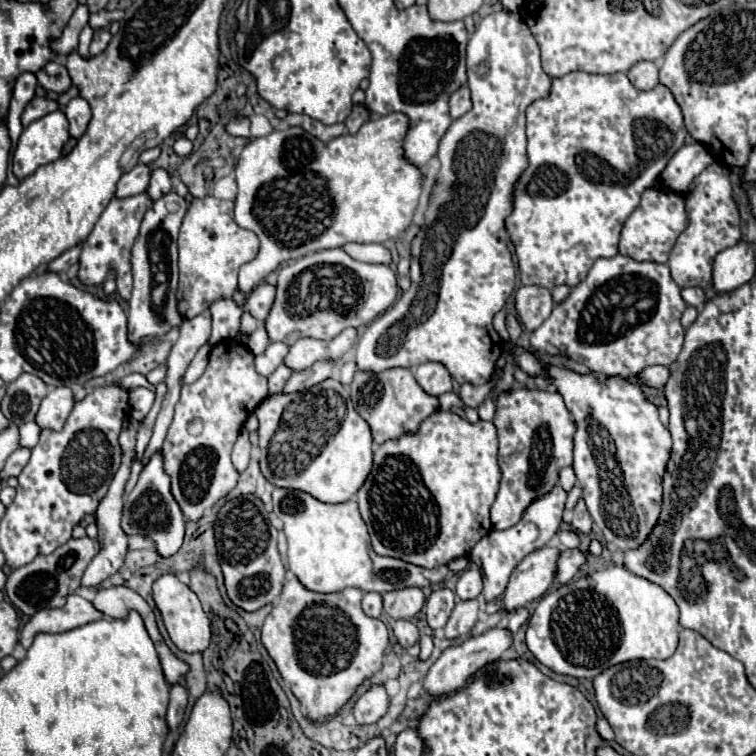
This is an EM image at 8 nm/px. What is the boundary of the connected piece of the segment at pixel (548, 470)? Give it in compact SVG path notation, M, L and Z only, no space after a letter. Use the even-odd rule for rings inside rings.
M511 389L503 391L497 397L497 413L493 419L499 435L499 467L501 467L501 487L497 499L491 507L491 521L493 529L509 529L521 521L525 507L547 495L559 481L559 471L573 463L573 433L575 423L569 411L563 405L563 399L557 391L543 391L543 389Z

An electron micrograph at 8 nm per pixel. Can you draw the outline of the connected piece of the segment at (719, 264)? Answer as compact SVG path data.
M737 243L717 253L713 263L713 287L717 293L729 293L751 281L755 275L755 249Z

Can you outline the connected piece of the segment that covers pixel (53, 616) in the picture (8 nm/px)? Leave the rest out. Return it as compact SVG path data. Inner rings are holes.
M71 593L63 607L37 611L20 631L19 643L29 649L37 633L65 633L105 617L87 599Z

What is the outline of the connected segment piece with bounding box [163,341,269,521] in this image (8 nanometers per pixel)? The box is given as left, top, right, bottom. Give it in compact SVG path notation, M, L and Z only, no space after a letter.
M225 341L215 345L209 353L209 365L205 373L195 383L181 385L181 399L175 405L175 417L163 445L163 467L171 477L171 493L187 519L199 521L207 509L211 509L219 499L227 497L229 491L235 489L239 473L231 463L233 445L243 429L245 419L249 417L249 411L255 411L257 405L267 397L267 379L257 375L253 355L241 341Z

